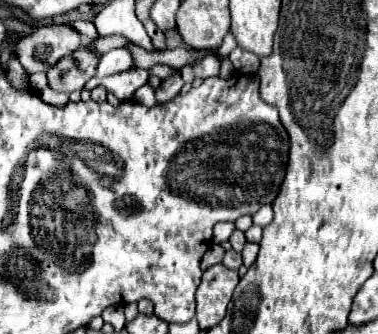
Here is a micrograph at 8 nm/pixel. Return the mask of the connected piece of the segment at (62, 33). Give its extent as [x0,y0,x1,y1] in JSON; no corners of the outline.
[16,24,80,74]

